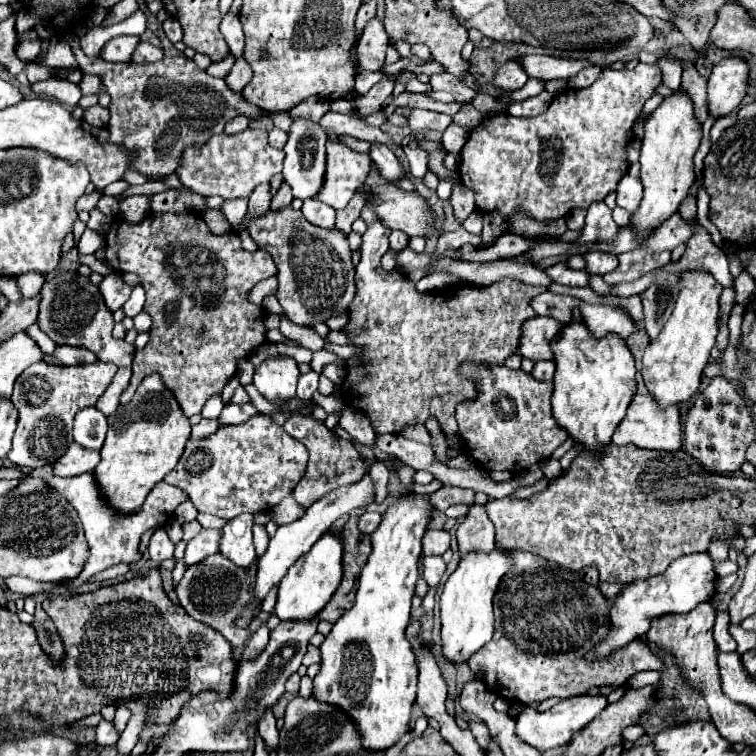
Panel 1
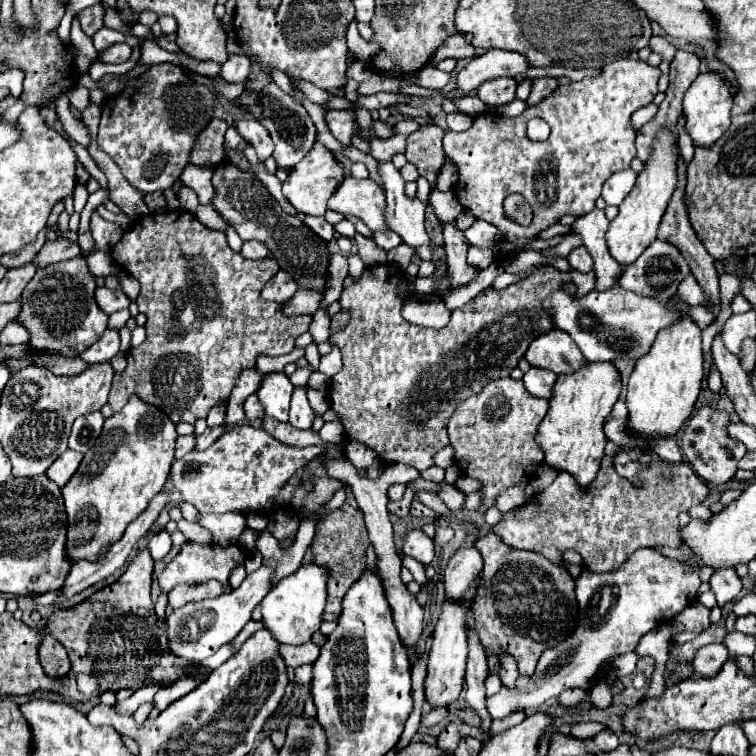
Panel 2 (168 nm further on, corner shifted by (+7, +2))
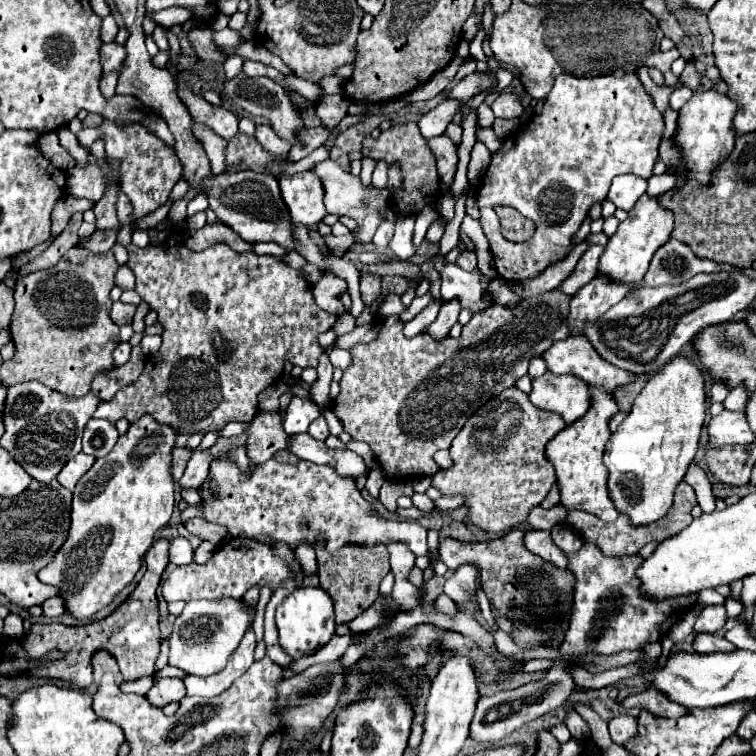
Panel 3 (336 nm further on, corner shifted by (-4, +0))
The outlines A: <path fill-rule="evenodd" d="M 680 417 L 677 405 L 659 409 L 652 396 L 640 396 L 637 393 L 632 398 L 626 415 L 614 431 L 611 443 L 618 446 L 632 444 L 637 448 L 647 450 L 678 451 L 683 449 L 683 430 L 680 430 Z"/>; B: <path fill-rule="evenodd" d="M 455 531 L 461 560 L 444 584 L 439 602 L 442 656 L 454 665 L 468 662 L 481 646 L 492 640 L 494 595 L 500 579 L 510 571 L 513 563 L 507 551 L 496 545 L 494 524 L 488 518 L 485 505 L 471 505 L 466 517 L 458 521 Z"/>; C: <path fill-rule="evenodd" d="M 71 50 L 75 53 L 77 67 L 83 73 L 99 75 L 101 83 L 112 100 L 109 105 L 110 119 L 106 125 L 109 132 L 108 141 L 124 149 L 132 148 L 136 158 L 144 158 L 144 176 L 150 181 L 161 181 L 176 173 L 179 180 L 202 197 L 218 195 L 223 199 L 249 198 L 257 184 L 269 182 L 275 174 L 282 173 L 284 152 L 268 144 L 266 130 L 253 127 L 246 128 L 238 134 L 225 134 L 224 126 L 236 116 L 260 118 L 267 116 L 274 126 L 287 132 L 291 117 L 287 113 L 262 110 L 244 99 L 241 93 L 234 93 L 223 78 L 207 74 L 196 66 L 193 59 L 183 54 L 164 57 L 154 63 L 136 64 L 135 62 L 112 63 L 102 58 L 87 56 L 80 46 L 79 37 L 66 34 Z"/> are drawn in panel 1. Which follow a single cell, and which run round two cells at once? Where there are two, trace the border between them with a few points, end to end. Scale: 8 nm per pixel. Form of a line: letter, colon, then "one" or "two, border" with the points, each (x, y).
A: one
B: two, border (496, 547), (488, 552), (470, 551), (461, 559)
C: two, border (222, 133), (210, 136), (200, 145), (188, 147), (180, 157), (176, 172)

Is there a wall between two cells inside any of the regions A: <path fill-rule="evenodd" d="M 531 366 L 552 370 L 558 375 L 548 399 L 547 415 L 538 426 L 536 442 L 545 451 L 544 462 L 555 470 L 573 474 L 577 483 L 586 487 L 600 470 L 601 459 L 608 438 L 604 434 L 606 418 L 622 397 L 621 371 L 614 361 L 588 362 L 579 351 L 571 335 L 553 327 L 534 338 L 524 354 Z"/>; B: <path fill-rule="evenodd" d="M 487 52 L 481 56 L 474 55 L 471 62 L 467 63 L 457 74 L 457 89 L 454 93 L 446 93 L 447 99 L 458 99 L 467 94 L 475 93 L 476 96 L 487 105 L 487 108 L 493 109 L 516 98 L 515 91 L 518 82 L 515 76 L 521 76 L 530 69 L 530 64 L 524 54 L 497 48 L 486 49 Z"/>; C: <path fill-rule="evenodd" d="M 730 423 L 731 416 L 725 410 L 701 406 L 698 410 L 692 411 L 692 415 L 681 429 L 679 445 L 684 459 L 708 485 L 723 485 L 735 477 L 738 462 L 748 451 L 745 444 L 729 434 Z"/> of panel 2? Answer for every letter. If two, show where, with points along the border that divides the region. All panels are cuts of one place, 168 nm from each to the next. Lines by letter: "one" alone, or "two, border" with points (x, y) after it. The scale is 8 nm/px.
A: two, border (586, 361), (576, 370), (558, 375)
B: two, border (514, 78), (512, 76), (500, 76), (486, 79), (474, 92)
C: one

